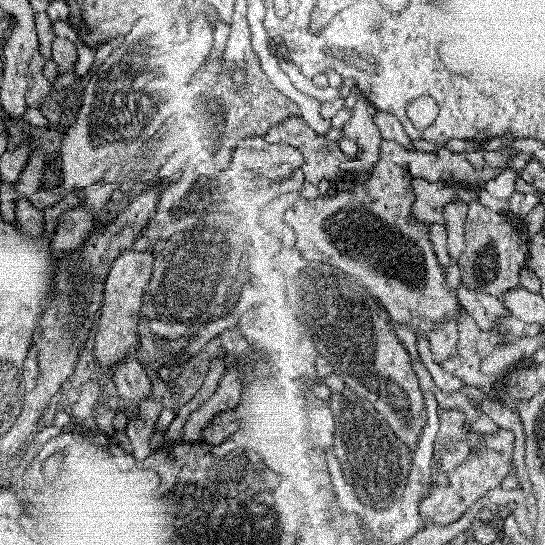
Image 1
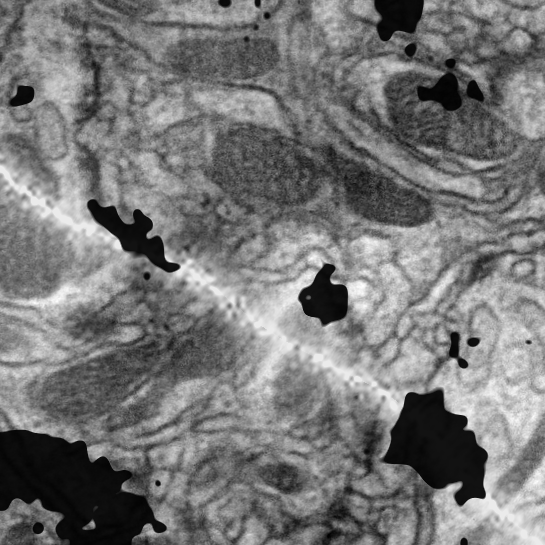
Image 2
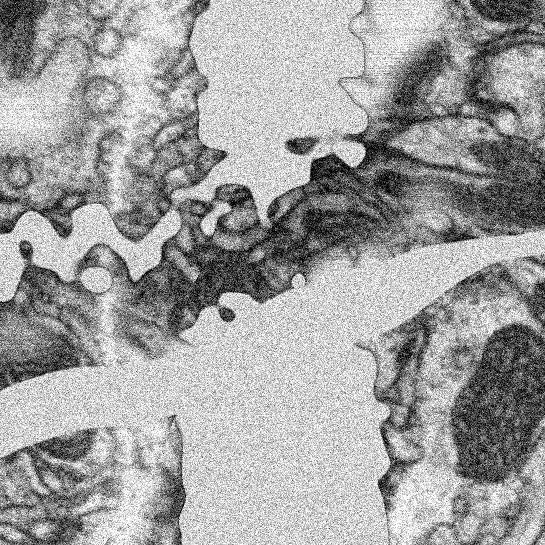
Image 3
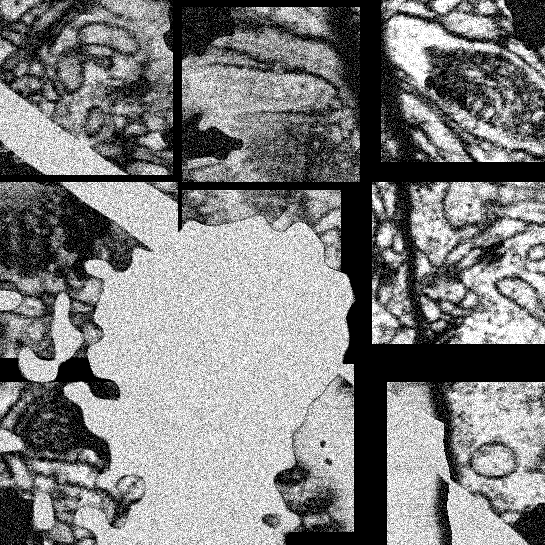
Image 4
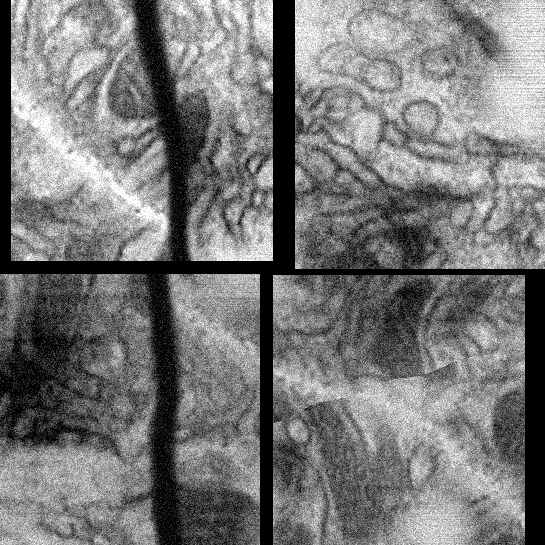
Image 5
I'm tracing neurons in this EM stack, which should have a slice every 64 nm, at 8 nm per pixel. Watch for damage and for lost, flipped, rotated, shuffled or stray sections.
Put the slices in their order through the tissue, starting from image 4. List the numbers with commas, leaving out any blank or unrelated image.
4, 1, 2, 5, 3

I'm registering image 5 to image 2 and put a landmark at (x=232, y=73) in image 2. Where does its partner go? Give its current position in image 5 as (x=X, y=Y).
(x=73, y=295)

